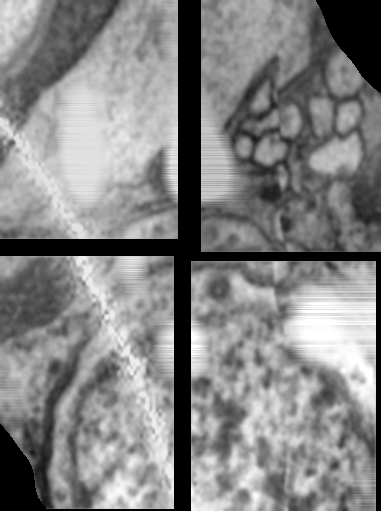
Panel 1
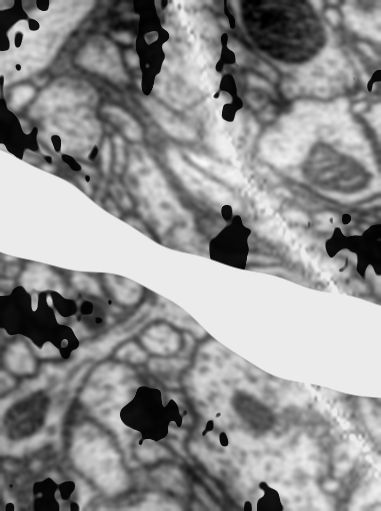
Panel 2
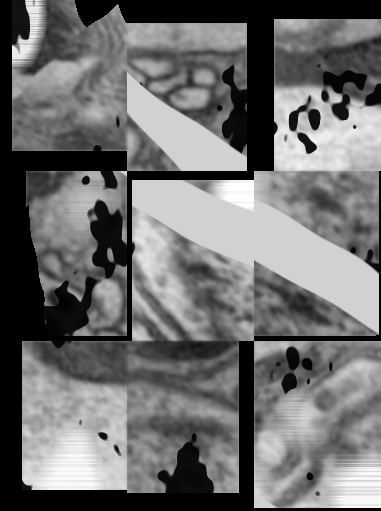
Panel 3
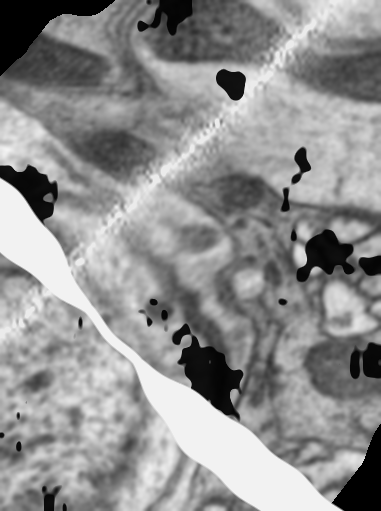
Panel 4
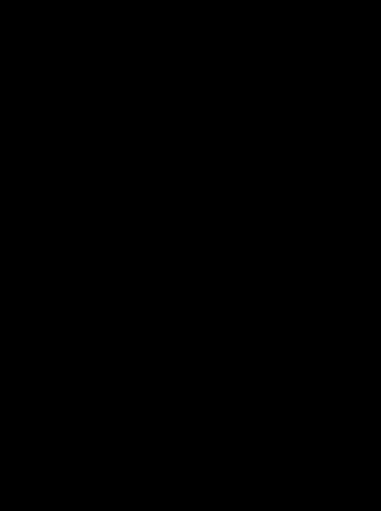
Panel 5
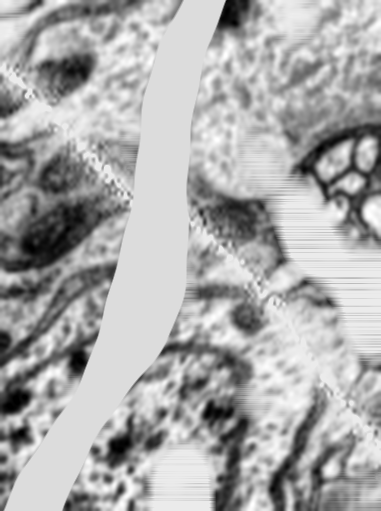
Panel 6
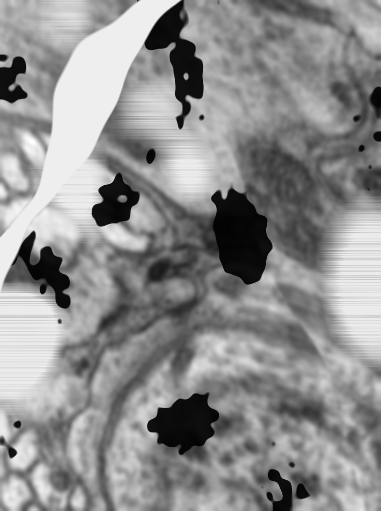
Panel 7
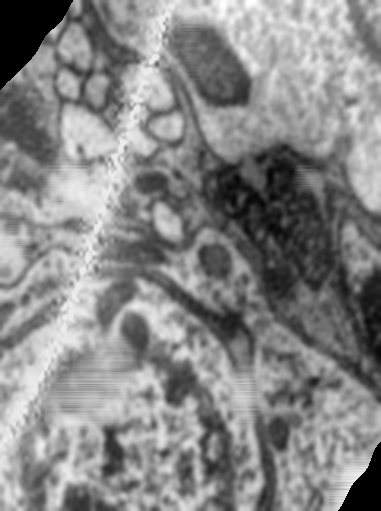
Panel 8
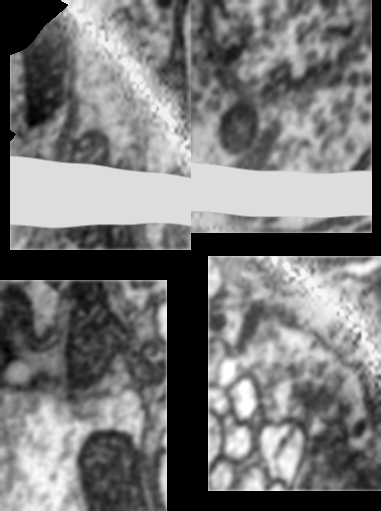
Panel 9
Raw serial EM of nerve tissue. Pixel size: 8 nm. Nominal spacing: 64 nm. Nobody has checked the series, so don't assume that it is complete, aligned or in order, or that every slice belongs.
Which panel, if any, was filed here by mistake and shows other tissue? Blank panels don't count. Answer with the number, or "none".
2

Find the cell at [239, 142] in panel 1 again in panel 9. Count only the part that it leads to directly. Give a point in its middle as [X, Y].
[218, 399]

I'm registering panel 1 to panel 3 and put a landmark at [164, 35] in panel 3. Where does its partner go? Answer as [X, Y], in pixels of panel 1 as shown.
[227, 88]

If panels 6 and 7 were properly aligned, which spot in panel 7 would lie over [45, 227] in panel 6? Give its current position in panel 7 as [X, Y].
[314, 234]

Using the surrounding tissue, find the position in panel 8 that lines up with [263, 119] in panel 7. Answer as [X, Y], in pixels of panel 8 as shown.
[314, 160]

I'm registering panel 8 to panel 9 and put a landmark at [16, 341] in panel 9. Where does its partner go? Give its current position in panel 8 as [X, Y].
[360, 174]

